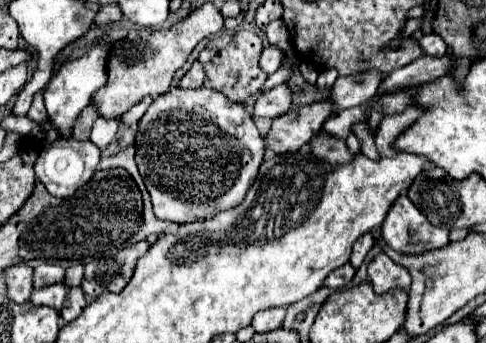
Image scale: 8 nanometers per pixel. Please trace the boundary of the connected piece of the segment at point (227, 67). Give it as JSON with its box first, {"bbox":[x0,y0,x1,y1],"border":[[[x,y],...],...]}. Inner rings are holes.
{"bbox":[198,30,266,102],"border":[[[238,30],[232,34],[228,32],[228,34],[218,34],[210,38],[210,42],[200,52],[200,58],[198,58],[206,70],[204,86],[226,94],[234,102],[248,100],[262,88],[266,80],[266,74],[258,66],[260,52],[262,52],[262,38],[250,30]]]}

